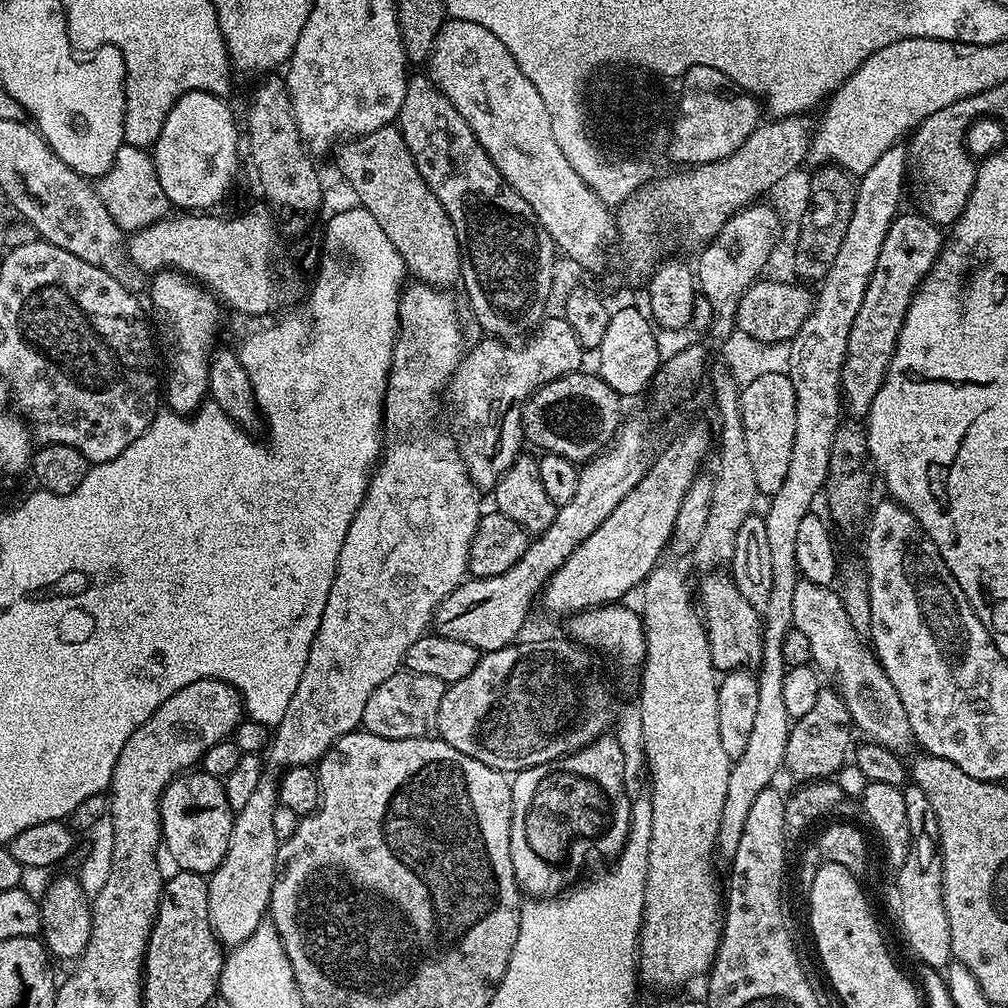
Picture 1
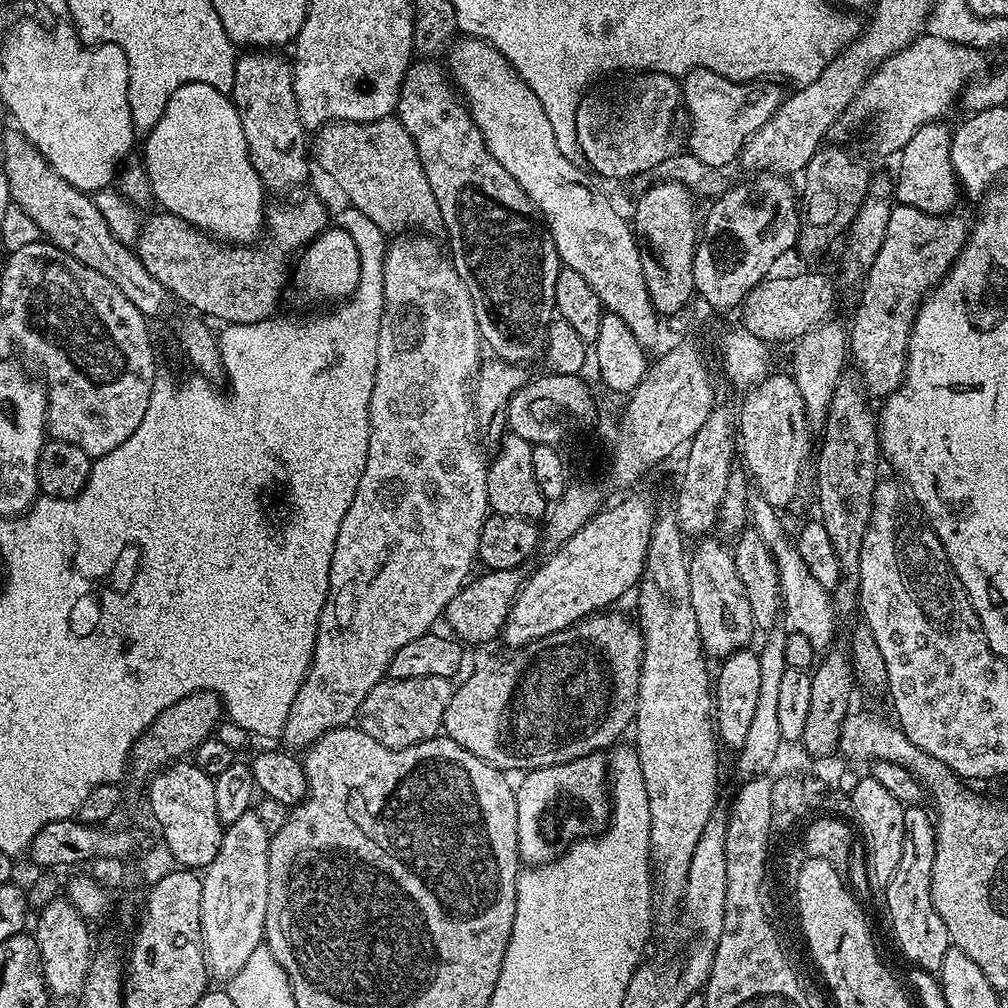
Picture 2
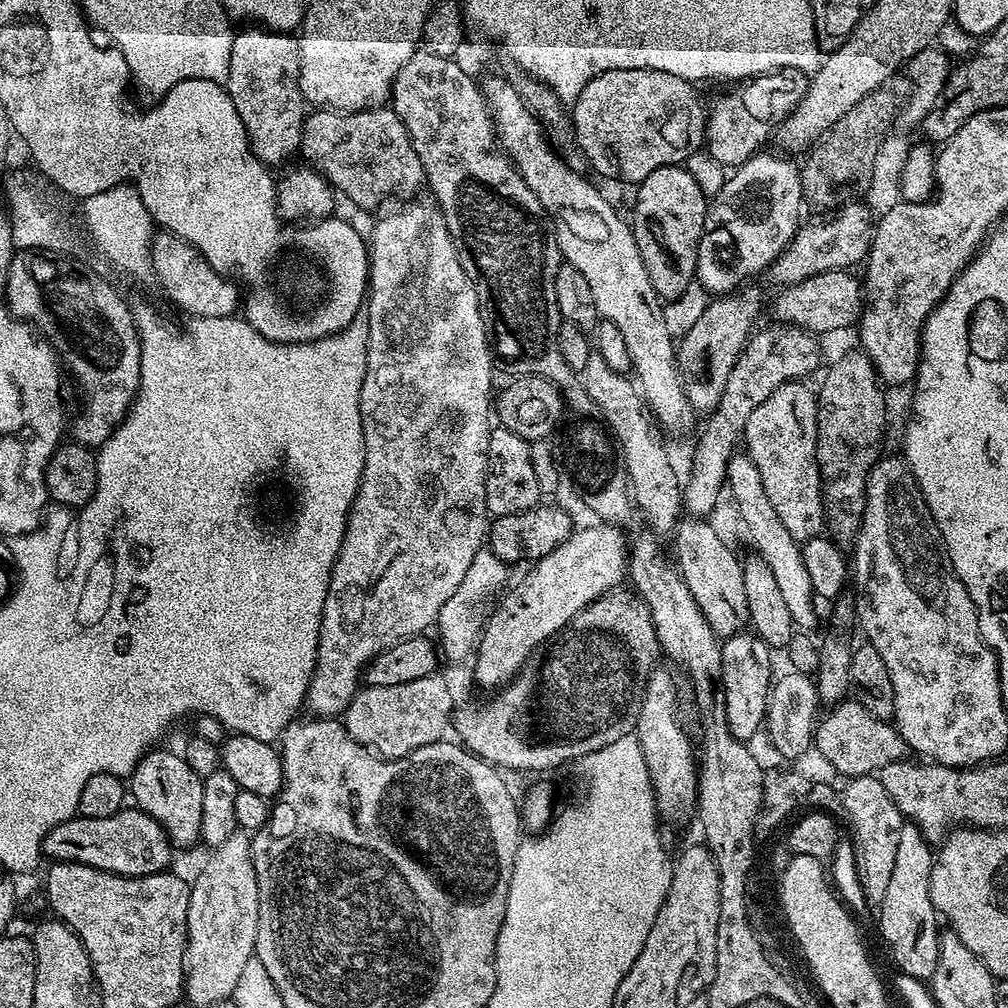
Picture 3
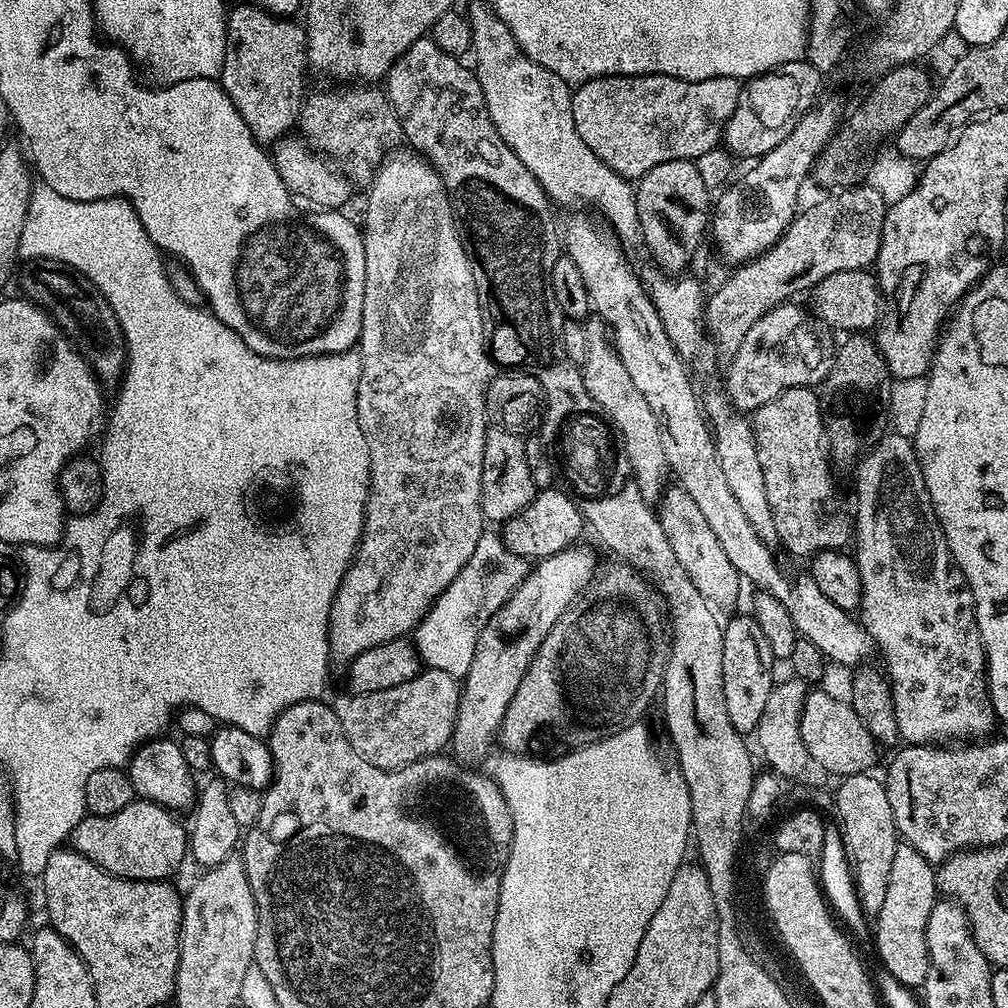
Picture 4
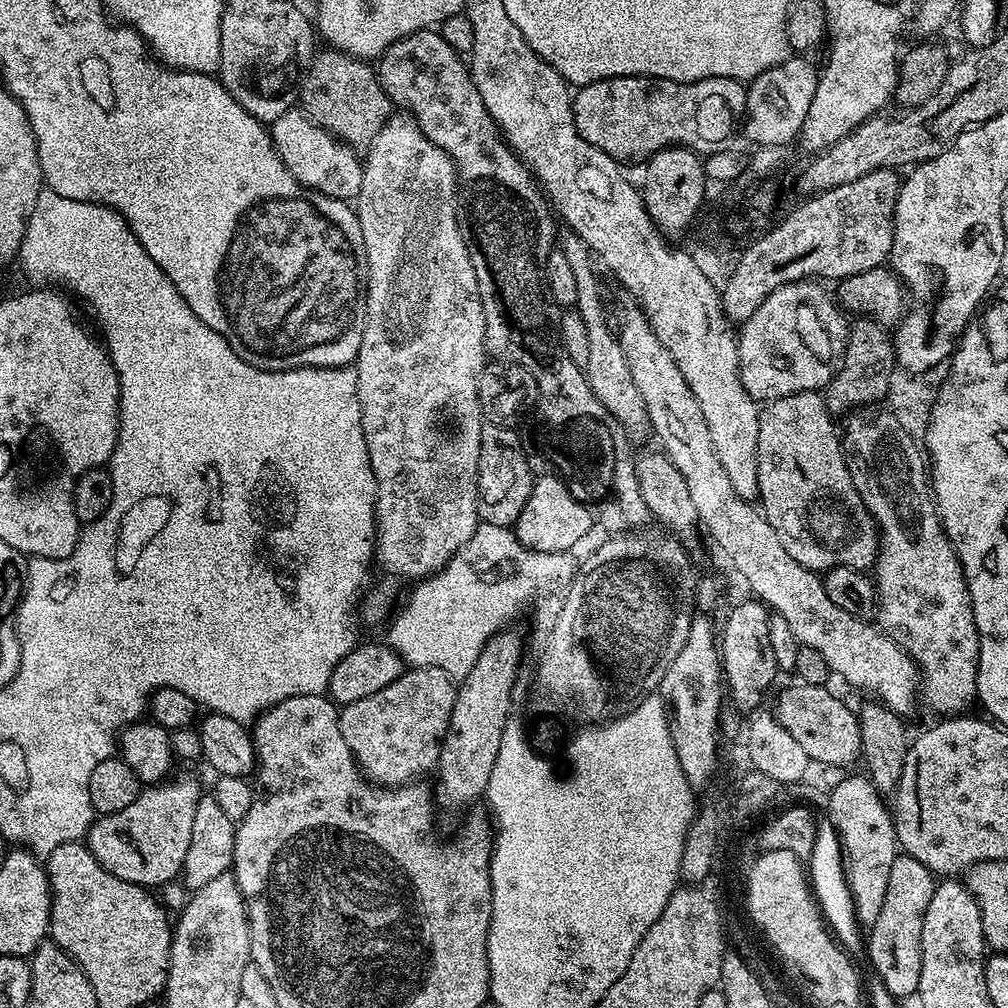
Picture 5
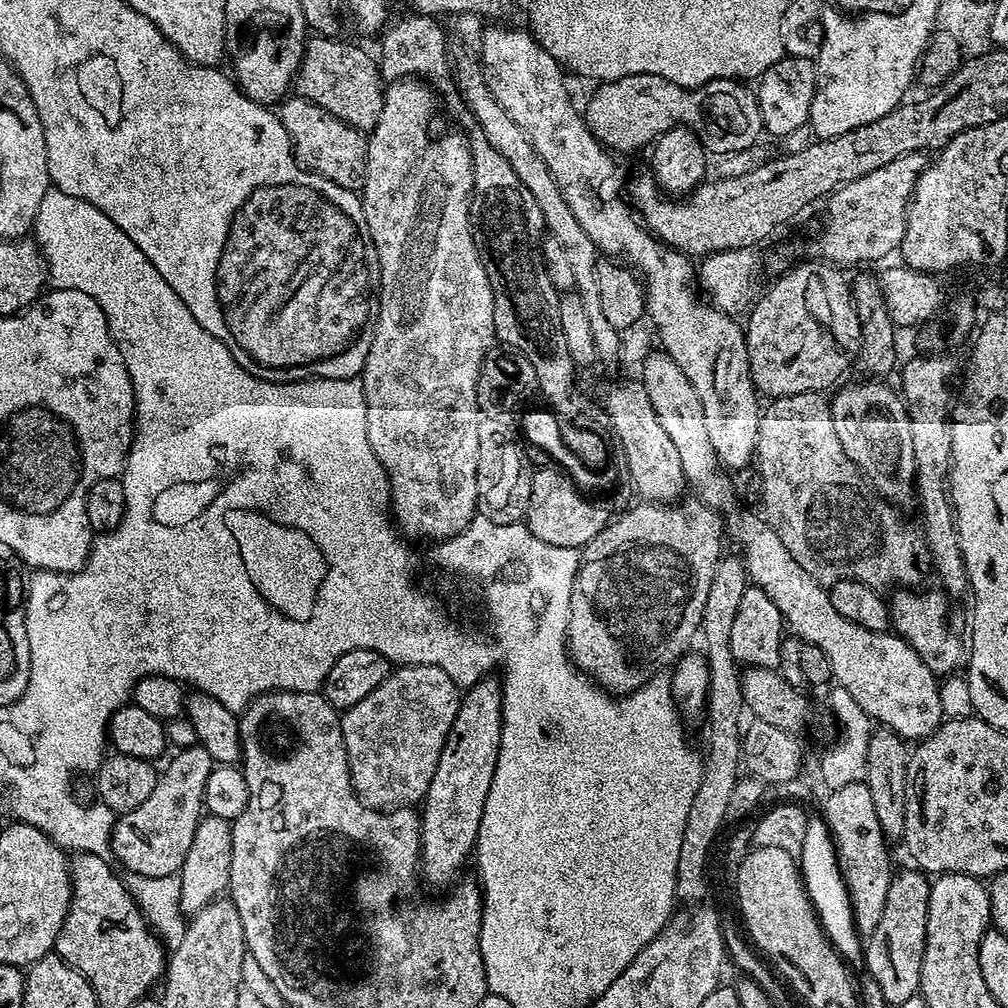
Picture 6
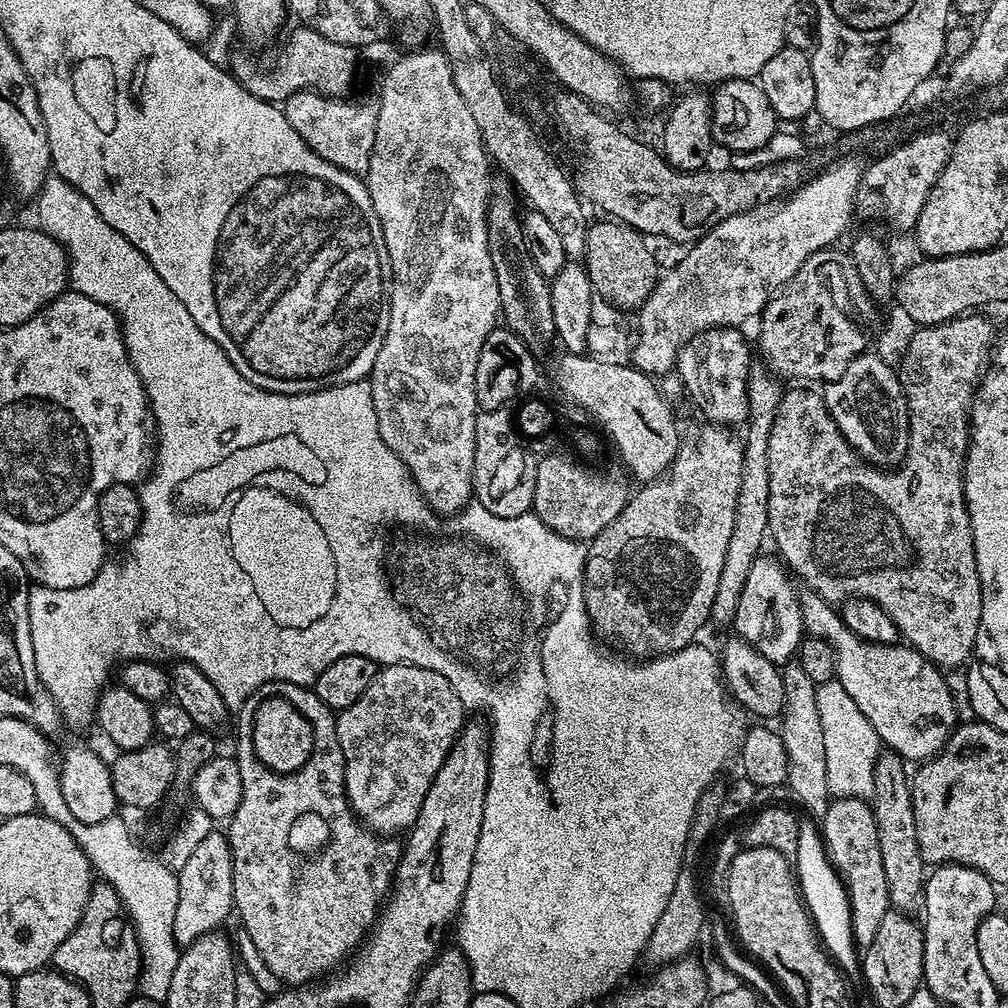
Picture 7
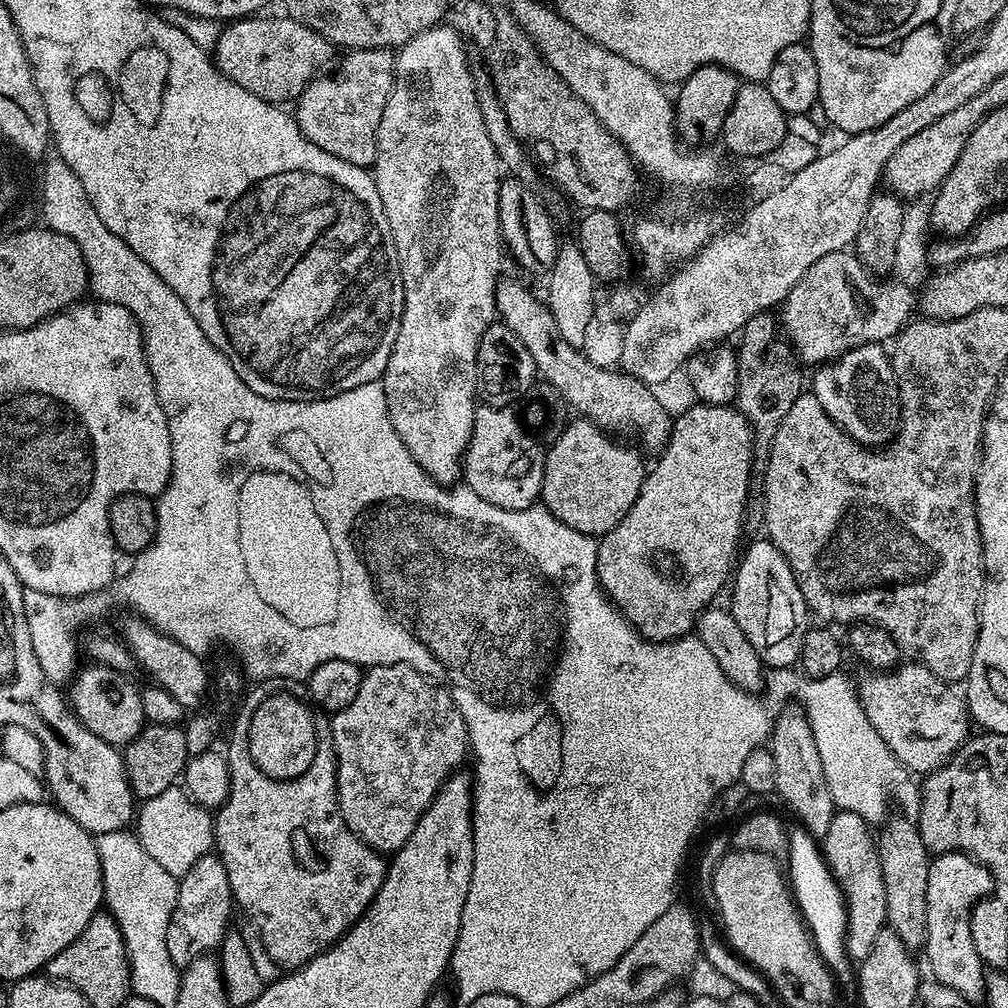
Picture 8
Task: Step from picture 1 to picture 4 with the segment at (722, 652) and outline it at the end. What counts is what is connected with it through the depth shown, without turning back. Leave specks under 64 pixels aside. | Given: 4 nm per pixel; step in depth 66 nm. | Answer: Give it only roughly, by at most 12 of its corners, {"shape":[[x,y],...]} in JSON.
{"shape":[[665,487],[658,527],[702,598],[739,598],[742,577],[686,489]]}

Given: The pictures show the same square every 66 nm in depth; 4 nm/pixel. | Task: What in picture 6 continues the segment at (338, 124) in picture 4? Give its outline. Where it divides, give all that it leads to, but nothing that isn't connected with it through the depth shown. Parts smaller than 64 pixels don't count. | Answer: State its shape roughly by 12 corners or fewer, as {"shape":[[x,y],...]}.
{"shape":[[316,34],[294,92],[370,130],[386,84],[373,53]]}

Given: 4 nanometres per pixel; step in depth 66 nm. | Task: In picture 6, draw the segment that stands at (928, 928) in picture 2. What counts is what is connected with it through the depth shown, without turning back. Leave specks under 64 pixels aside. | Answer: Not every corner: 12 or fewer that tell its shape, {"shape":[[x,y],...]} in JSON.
{"shape":[[897,871],[863,945],[888,1006],[920,991],[931,889]]}

